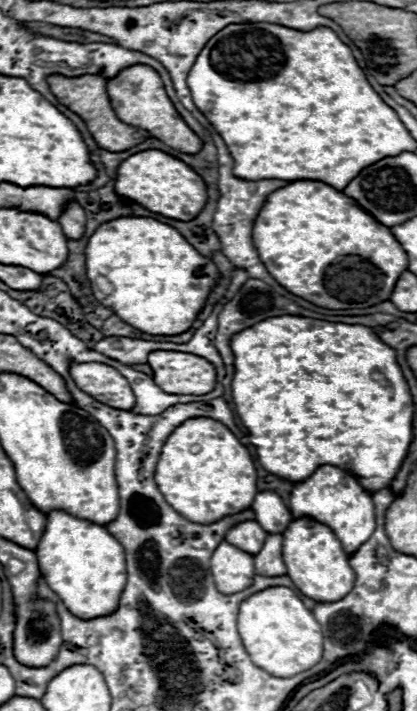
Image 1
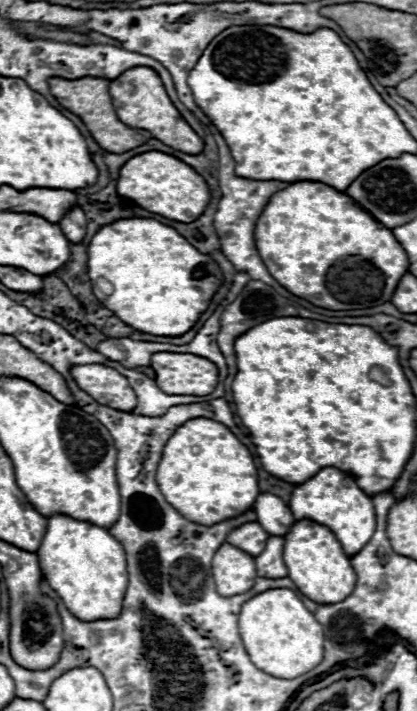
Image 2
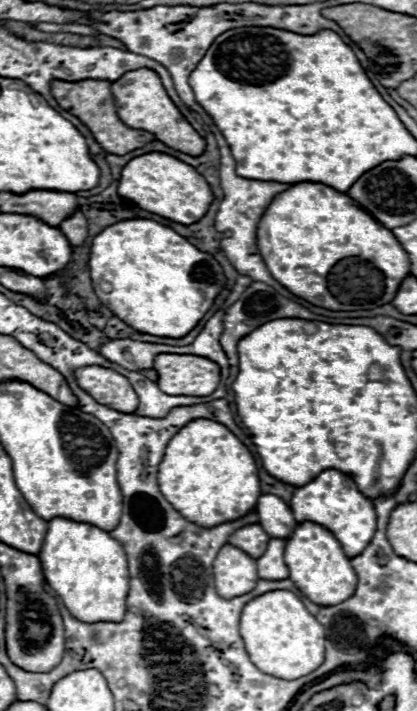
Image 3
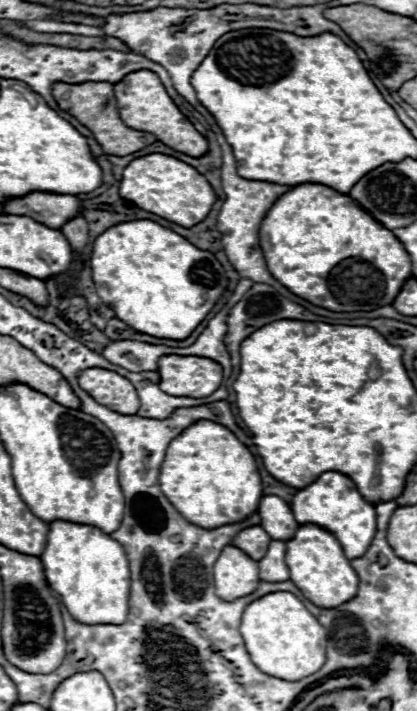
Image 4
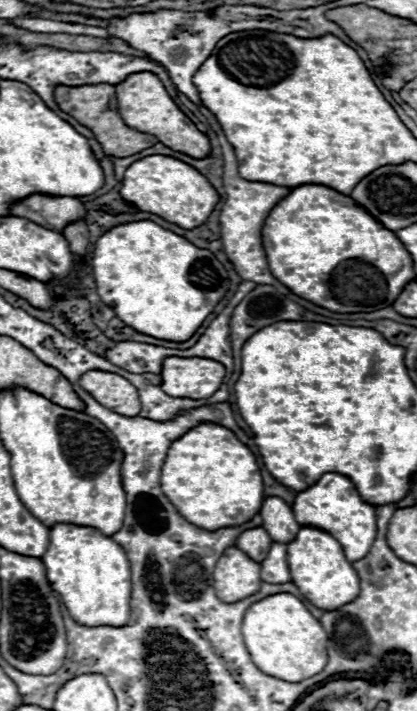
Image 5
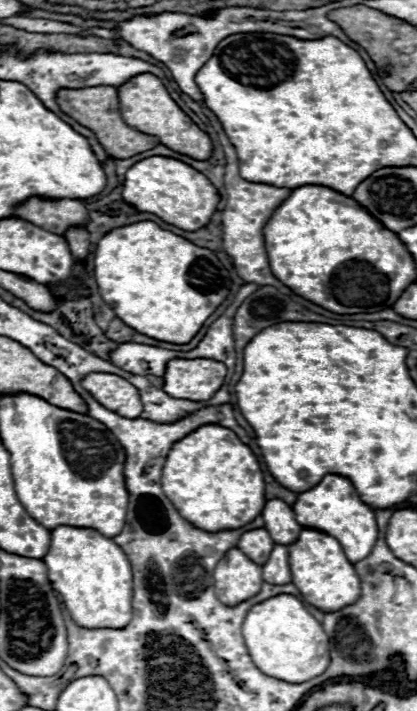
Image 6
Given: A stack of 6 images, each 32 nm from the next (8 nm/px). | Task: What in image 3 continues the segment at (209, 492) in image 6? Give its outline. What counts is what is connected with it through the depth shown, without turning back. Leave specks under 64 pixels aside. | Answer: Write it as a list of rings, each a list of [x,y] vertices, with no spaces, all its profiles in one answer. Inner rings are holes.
[[[192,420],[168,442],[158,470],[158,486],[188,522],[200,526],[218,526],[246,516],[262,494],[250,450],[226,426],[212,420]]]

